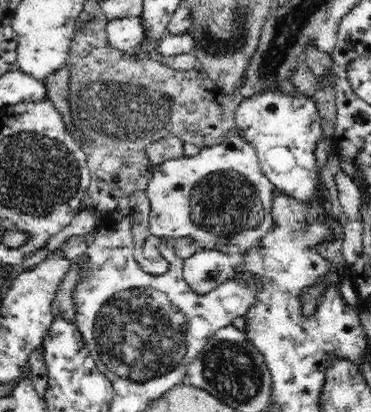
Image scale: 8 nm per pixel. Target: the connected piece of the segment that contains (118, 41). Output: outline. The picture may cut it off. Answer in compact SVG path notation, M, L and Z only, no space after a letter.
M142 16L121 18L106 22L106 37L111 46L127 52L134 52L141 40L145 40L145 25Z

